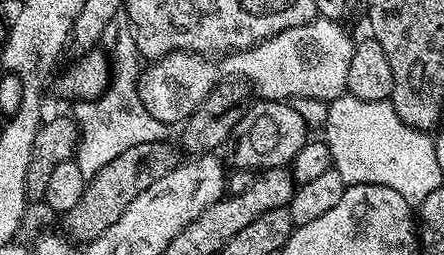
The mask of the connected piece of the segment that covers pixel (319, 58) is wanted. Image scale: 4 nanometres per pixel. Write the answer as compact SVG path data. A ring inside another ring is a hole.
M318 17L256 43L246 51L232 52L220 62L196 51L176 51L152 60L151 65L142 70L137 92L143 105L147 105L147 113L166 125L184 124L223 76L244 79L256 94L258 91L261 99L318 99L329 103L346 94L347 69L351 66L355 42L354 36L349 36L341 26L340 22ZM217 63L221 63L221 67Z

